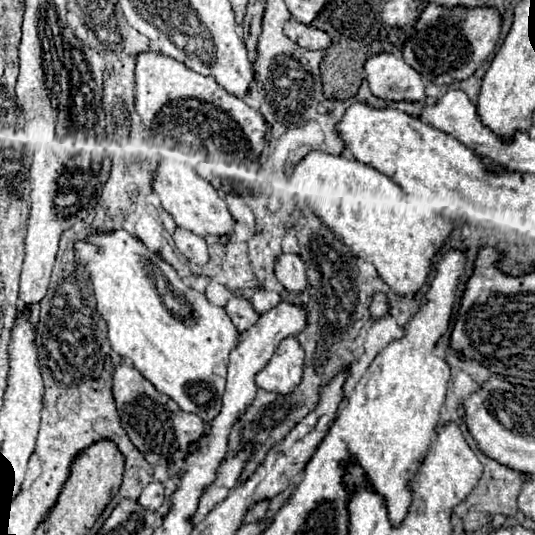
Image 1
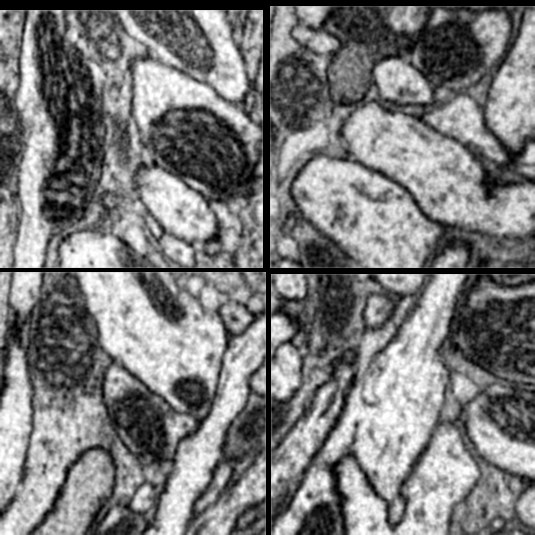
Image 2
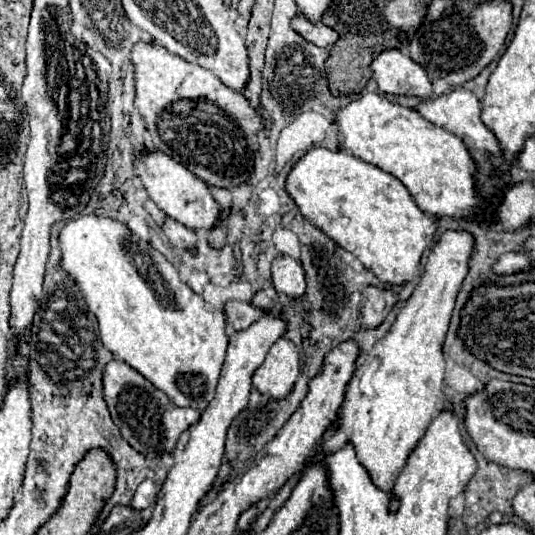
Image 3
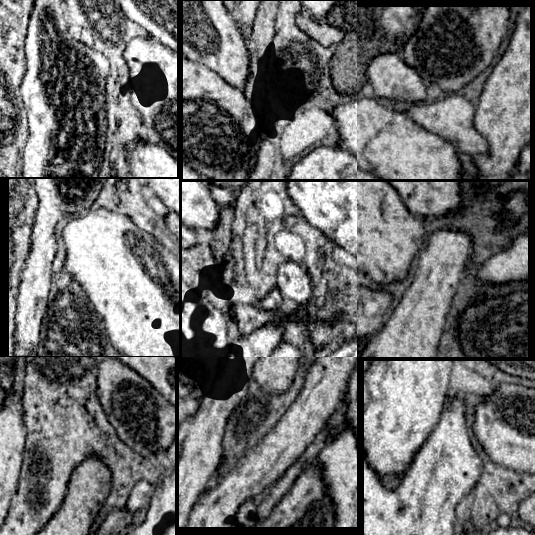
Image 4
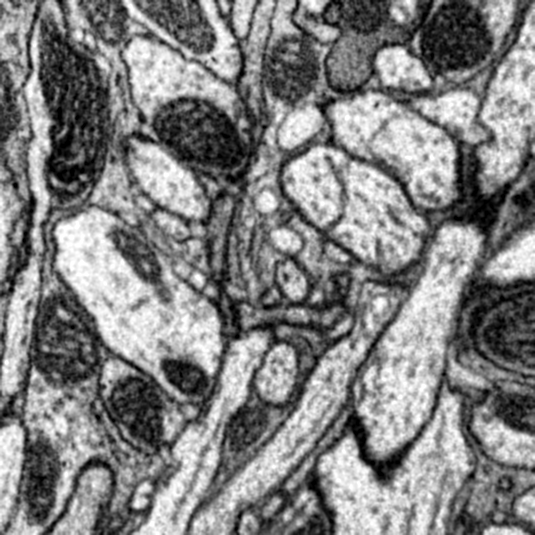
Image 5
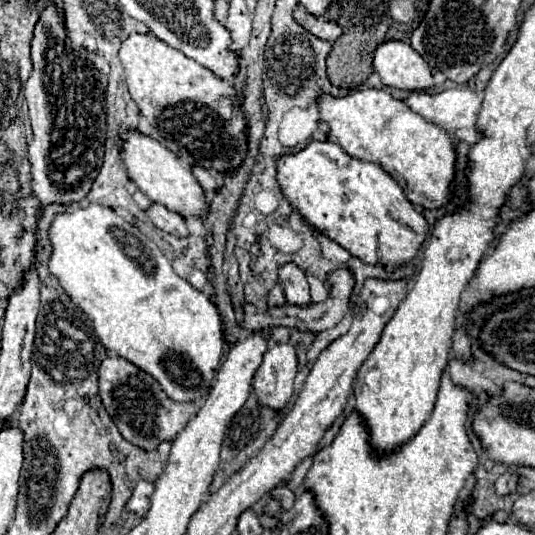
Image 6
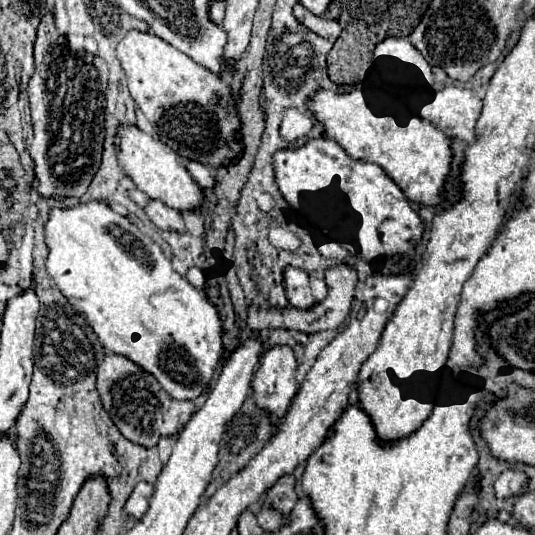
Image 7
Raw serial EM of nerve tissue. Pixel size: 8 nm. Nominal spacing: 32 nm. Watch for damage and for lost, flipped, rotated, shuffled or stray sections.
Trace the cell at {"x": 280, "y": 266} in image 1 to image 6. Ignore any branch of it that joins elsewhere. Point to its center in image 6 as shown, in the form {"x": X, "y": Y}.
{"x": 294, "y": 282}

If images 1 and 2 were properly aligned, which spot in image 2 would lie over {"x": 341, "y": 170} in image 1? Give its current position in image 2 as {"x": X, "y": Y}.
{"x": 348, "y": 176}

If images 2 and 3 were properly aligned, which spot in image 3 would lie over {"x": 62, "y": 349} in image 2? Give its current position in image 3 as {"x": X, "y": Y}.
{"x": 64, "y": 345}

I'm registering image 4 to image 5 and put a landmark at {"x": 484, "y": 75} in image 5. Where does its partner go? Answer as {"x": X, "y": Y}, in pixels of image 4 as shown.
{"x": 478, "y": 82}

